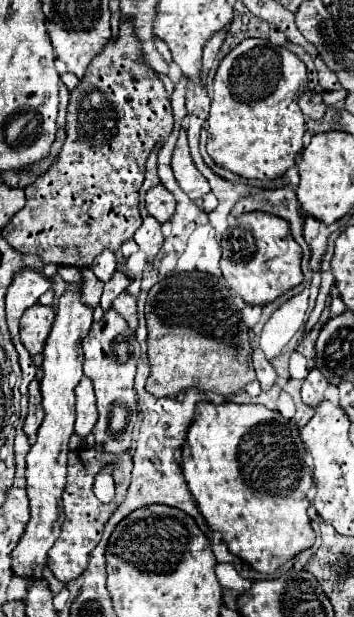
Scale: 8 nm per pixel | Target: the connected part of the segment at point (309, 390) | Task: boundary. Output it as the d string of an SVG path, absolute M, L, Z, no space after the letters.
M311 368L305 382L303 382L303 388L301 388L303 402L315 408L323 400L323 390L327 386L329 386L329 382L325 380L325 376L317 368Z

